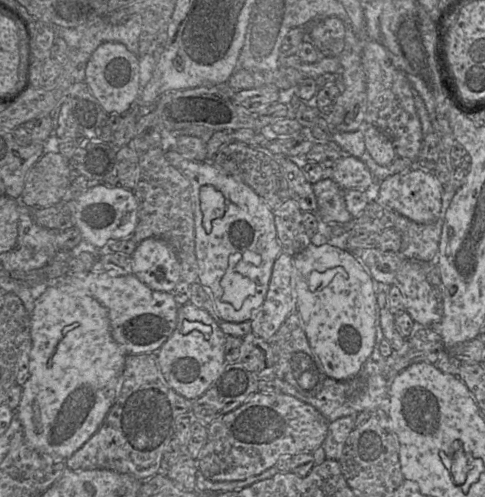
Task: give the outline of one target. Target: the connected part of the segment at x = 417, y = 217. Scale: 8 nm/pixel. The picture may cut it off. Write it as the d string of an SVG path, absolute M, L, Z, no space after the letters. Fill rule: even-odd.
M411 168L379 182L375 202L416 223L430 224L441 217L443 191L434 172Z

